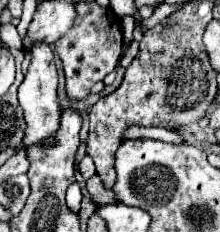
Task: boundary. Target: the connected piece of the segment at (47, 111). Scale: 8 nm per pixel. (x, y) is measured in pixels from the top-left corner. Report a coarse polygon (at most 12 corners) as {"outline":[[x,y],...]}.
{"outline":[[34,44],[18,88],[24,146],[52,146],[60,126],[58,74]]}

